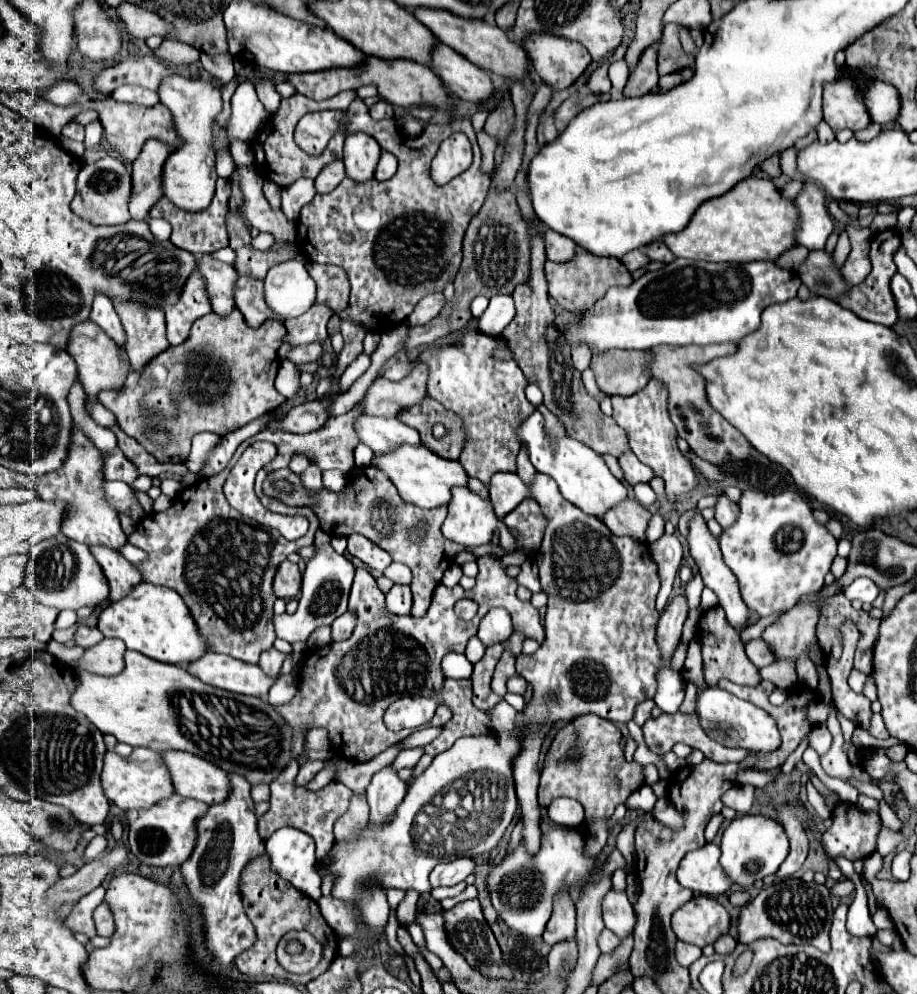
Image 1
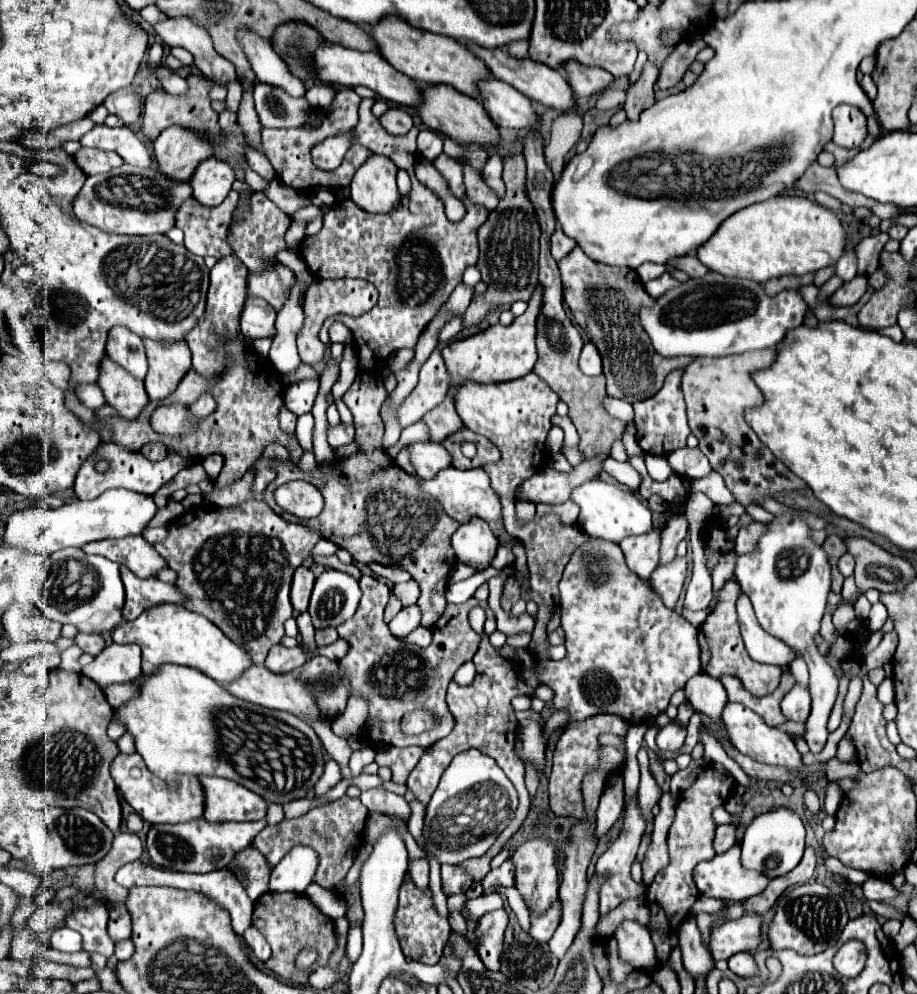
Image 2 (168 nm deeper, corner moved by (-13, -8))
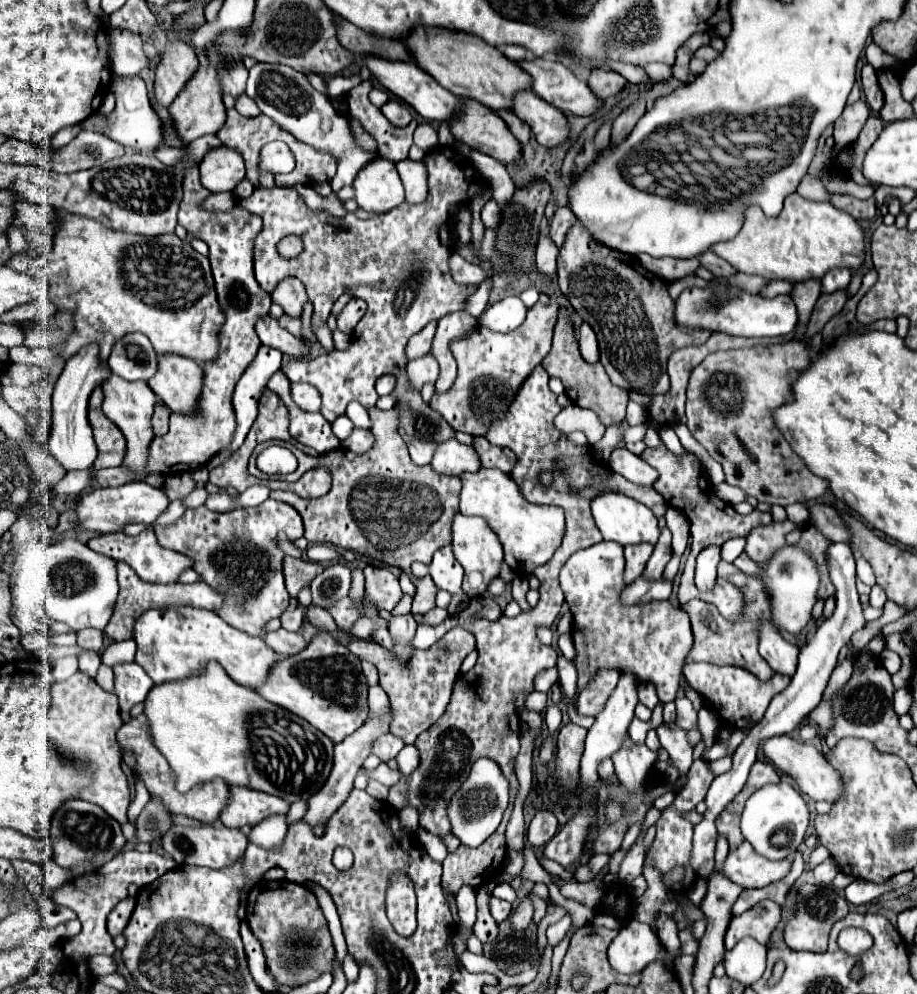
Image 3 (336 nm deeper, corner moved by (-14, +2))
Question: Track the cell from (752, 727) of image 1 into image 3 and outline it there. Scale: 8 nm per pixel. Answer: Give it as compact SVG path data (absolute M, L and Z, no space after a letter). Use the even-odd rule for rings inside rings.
M778 735L778 737L770 737L764 743L764 753L766 759L780 771L788 773L800 787L800 791L804 795L808 795L814 801L828 801L828 803L836 803L844 797L844 783L840 773L826 761L826 757L816 751L814 745L808 743L800 743L796 739L790 739L788 735Z

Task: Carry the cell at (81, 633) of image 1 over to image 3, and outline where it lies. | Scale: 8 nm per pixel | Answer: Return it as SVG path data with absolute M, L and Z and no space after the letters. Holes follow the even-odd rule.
M82 629L78 631L78 645L82 649L90 649L98 653L104 647L104 633L98 629Z

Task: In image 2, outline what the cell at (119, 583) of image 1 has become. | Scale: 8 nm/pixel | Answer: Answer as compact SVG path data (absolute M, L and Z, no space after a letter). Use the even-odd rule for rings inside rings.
M121 565L121 579L125 585L125 607L123 607L123 619L133 621L145 611L147 607L159 605L159 603L183 603L183 595L177 591L175 585L163 583L157 577L139 579L135 573L131 573L125 565Z

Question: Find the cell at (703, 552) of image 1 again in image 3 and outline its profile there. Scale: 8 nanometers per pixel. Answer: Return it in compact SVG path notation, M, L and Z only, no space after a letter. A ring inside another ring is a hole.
M760 621L760 655L774 669L774 673L782 673L792 677L798 663L798 647L784 641L776 627L770 621Z

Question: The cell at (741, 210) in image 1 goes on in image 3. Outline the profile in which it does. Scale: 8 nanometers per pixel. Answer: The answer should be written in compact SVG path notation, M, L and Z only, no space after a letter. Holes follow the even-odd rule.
M798 193L784 199L784 209L774 219L768 219L760 207L746 209L746 221L740 233L730 241L714 245L712 251L742 273L790 283L822 279L836 267L858 271L866 257L864 231L852 215L836 209L828 201L808 201Z

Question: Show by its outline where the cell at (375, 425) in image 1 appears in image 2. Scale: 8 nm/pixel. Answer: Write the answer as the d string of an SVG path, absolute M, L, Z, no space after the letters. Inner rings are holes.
M409 443L405 445L405 451L409 455L411 465L415 467L419 477L433 477L437 471L449 467L449 453L441 443Z

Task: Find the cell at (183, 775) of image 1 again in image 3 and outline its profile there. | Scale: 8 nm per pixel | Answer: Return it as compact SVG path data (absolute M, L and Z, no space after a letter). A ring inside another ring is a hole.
M230 787L230 791L234 793L234 797L226 807L226 813L222 813L220 817L226 827L236 829L242 829L244 825L254 827L262 819L270 815L286 815L290 809L290 803L276 795L266 795L244 787Z

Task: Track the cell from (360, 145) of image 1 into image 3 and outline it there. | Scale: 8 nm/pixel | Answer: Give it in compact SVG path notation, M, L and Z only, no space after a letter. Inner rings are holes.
M378 157L364 167L356 179L356 201L360 209L370 213L388 213L404 203L404 187L392 161Z

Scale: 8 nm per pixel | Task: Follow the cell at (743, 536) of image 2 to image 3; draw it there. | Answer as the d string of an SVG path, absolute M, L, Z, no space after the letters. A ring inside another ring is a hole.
M784 521L784 523L770 523L766 527L758 527L758 529L752 529L750 535L746 537L748 543L746 543L746 553L750 559L754 559L760 567L766 565L772 555L776 551L780 551L786 541L784 541L784 535L798 529L798 525L794 525L792 521Z

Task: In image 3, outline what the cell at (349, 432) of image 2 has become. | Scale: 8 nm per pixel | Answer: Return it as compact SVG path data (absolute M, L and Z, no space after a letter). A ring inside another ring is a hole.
M354 429L352 435L342 443L344 449L352 451L352 453L368 453L374 447L374 435L366 429Z

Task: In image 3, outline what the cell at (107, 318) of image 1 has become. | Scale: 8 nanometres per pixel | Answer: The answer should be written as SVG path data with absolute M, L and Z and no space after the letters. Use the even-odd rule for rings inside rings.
M130 333L114 345L108 367L126 381L150 381L158 369L158 357L150 339L142 333Z

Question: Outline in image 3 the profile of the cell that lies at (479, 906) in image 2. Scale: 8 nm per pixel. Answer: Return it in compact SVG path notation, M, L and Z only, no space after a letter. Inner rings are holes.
M500 883L500 885L496 885L496 889L494 889L494 895L496 895L496 897L500 897L500 899L504 899L504 901L508 901L508 903L514 903L514 901L518 899L518 893L516 893L516 889L514 889L512 885L506 885L506 883Z

